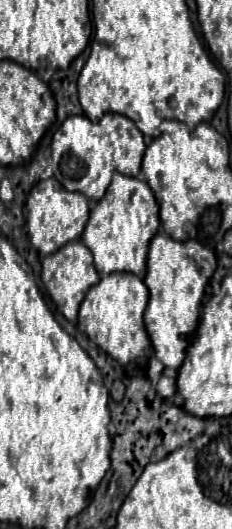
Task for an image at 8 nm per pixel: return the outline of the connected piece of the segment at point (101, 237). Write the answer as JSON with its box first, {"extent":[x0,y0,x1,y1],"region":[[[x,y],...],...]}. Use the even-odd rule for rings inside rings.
{"extent":[83,173,159,277],"region":[[[117,173],[107,189],[107,195],[91,209],[91,219],[83,231],[83,243],[95,259],[97,273],[107,275],[127,271],[137,277],[143,277],[149,243],[159,233],[159,227],[159,205],[149,185],[139,177]]]}

